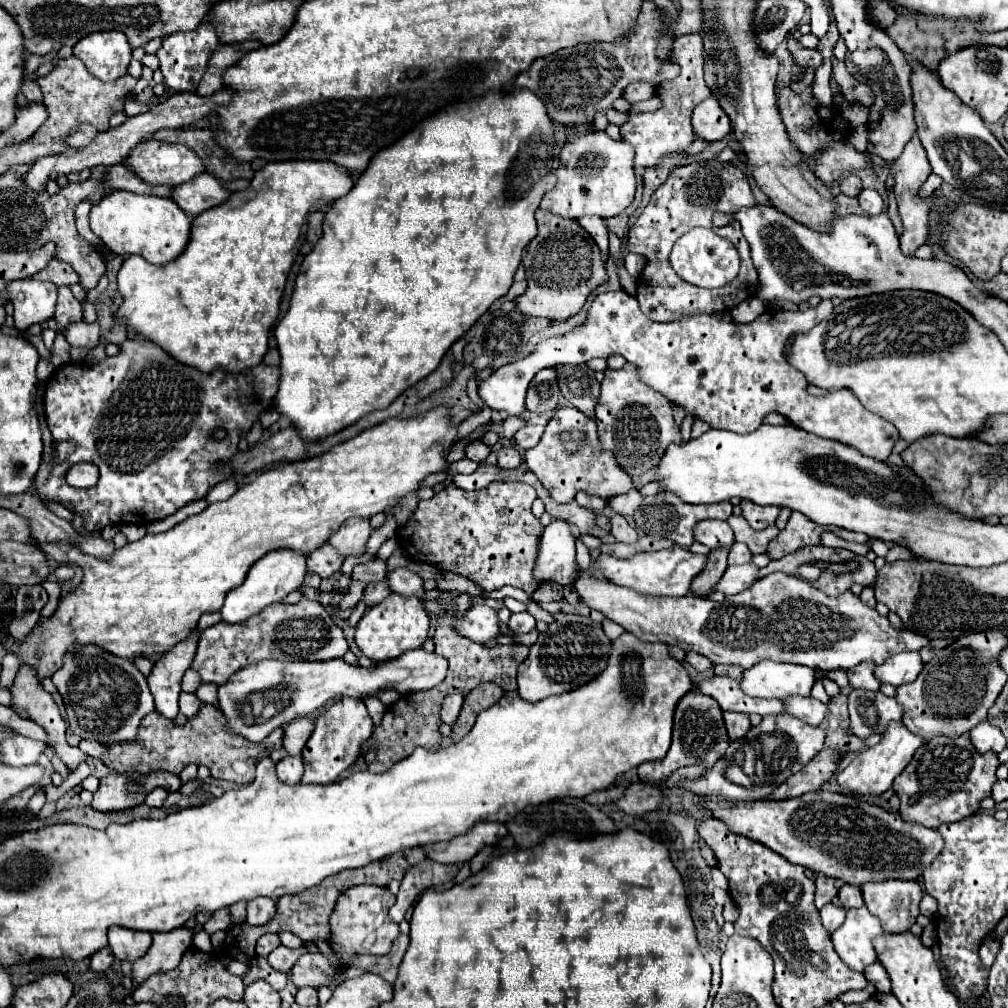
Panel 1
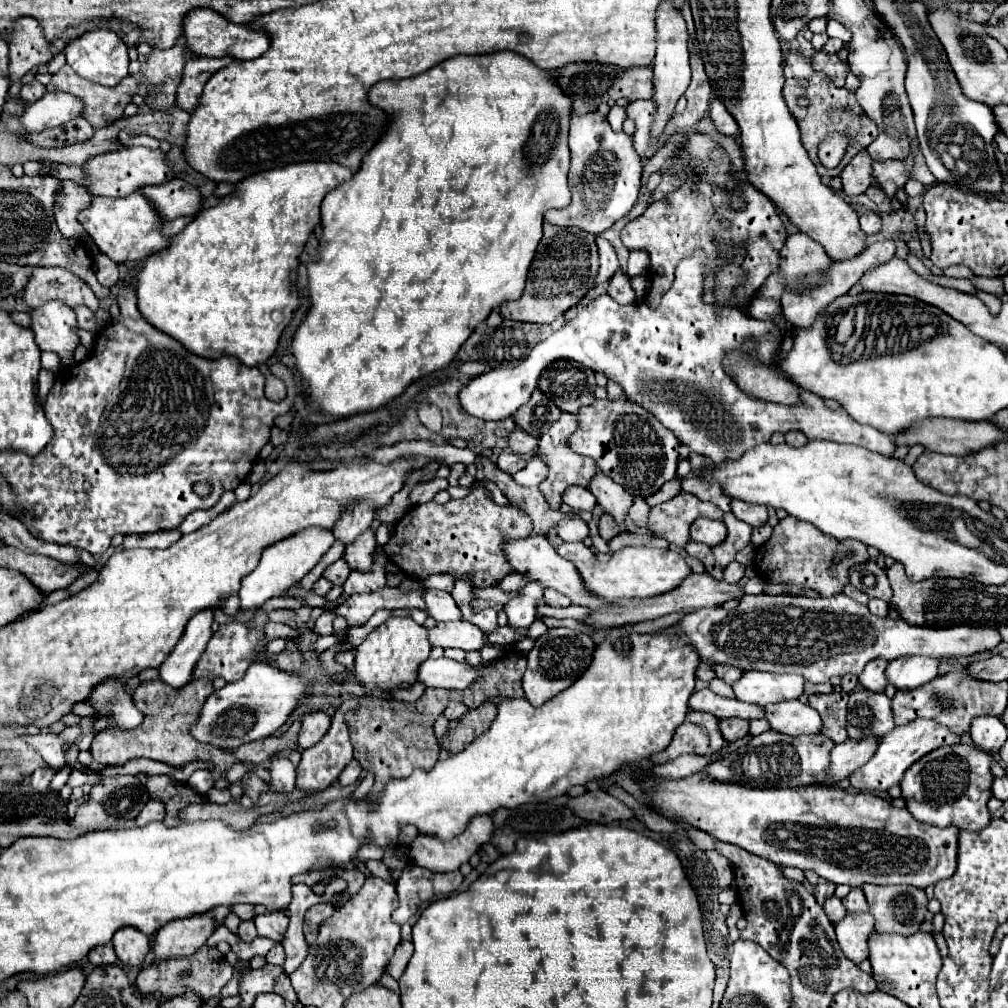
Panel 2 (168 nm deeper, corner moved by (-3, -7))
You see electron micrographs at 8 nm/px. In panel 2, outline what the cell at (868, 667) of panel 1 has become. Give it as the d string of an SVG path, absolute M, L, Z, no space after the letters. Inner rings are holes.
M876 659L876 661L870 661L866 665L866 669L858 675L858 681L864 689L868 691L874 691L874 693L884 693L884 687L888 685L886 677L884 677L884 669L886 669L886 661L882 659Z

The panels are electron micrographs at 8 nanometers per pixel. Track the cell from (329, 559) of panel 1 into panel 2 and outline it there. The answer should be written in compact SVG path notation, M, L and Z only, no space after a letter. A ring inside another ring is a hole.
M344 559L334 561L334 563L328 565L326 571L322 573L322 577L328 579L330 583L334 583L334 585L344 585L344 581L348 579L348 575L350 575L350 567L348 567L348 563L346 563Z

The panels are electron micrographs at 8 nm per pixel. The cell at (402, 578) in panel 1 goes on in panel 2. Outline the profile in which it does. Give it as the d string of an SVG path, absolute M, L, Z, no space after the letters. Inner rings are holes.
M422 589L422 597L426 601L426 611L436 619L436 621L454 621L462 619L460 609L456 607L454 599L446 591L438 589Z

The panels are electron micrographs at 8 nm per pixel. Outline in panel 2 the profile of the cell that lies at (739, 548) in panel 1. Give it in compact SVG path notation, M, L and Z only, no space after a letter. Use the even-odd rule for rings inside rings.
M732 561L726 569L724 569L724 579L730 583L738 583L744 577L744 565L740 565L738 561Z

